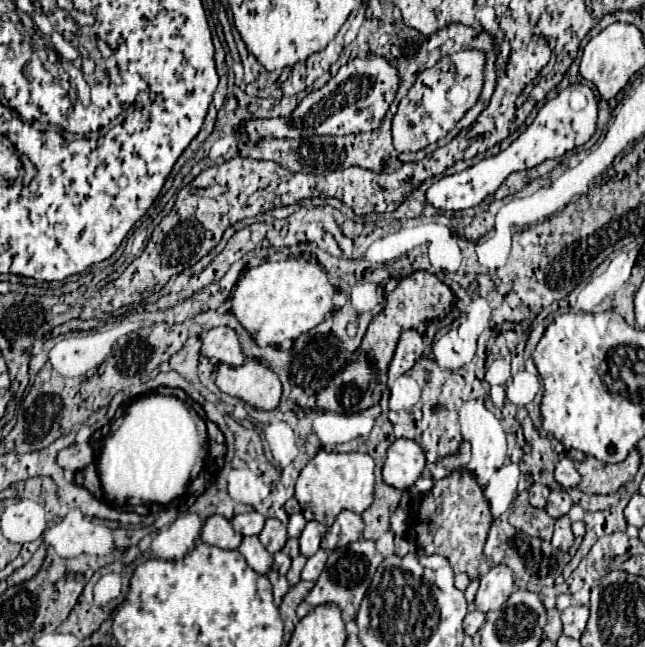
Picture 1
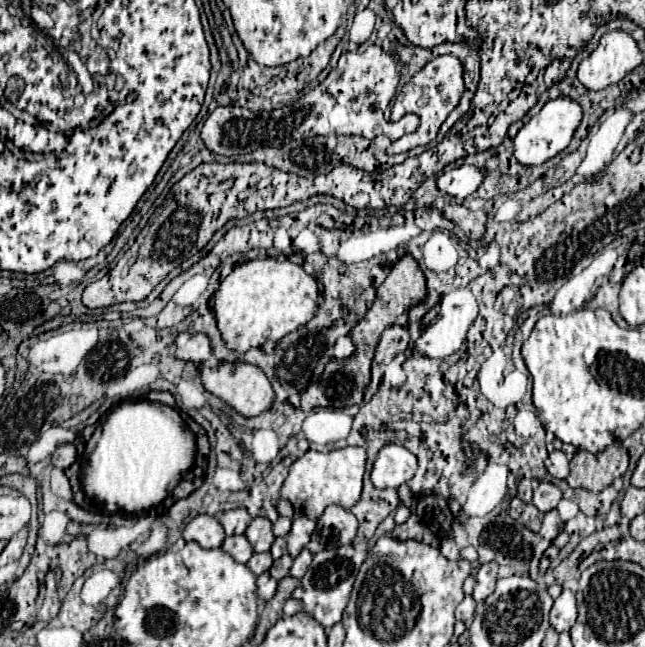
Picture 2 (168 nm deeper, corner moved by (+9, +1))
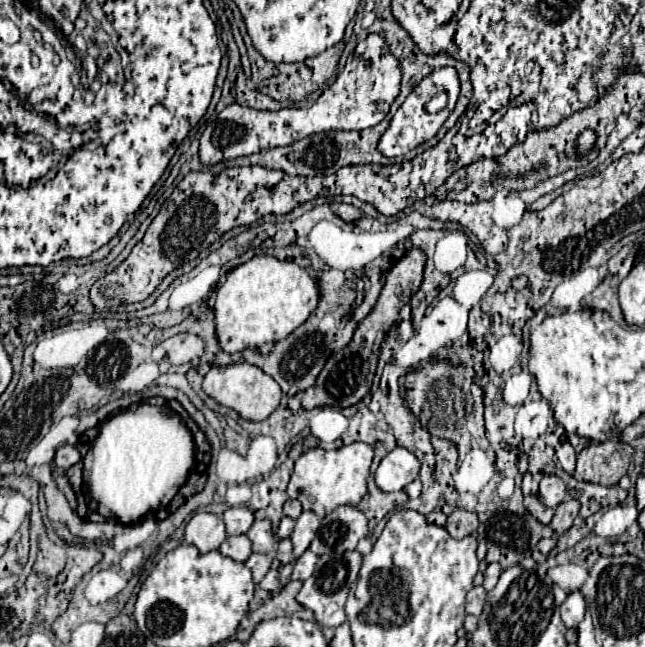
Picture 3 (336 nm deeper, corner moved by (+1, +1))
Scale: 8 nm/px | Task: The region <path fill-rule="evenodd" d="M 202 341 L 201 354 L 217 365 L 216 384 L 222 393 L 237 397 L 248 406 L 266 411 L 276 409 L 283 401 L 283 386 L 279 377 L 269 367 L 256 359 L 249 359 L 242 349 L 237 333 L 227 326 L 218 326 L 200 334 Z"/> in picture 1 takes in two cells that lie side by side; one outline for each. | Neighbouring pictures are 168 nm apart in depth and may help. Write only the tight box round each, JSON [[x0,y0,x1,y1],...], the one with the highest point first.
[[200,326,249,366],[216,359,283,410]]

